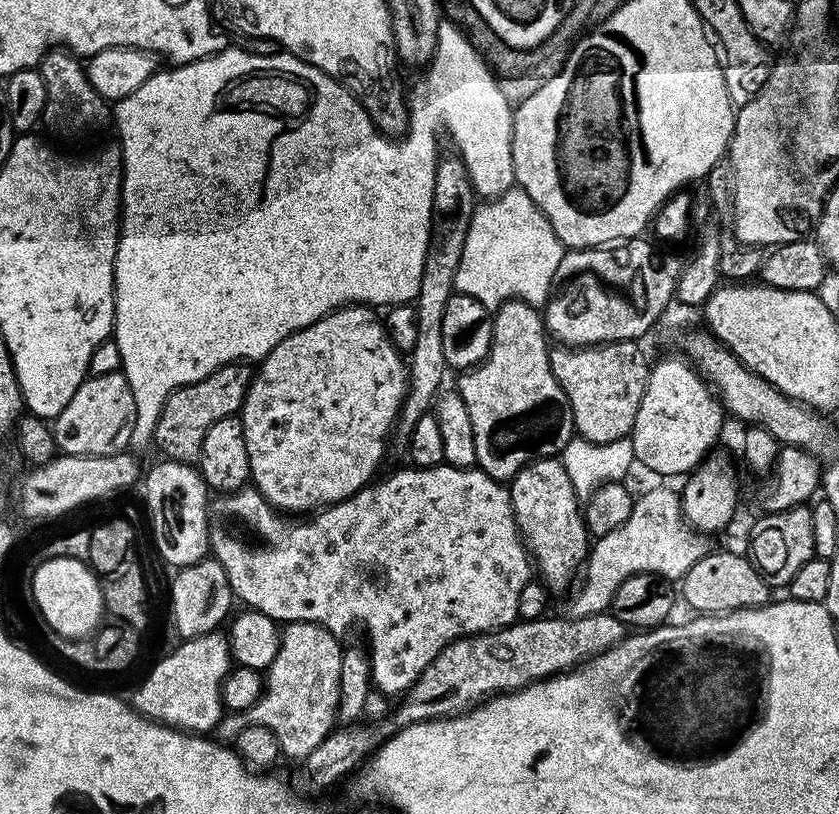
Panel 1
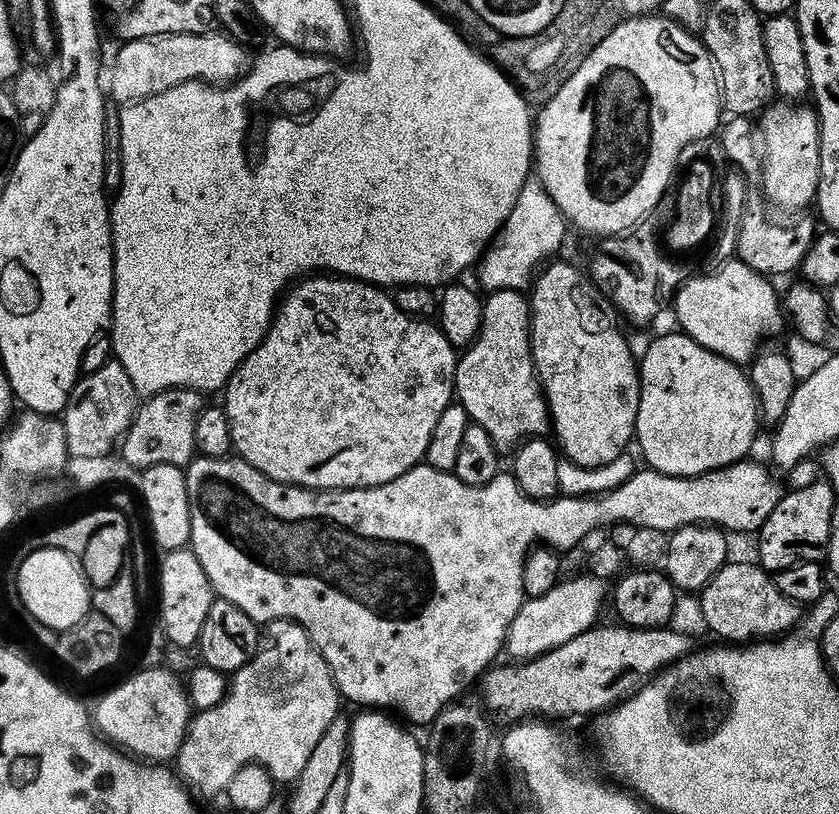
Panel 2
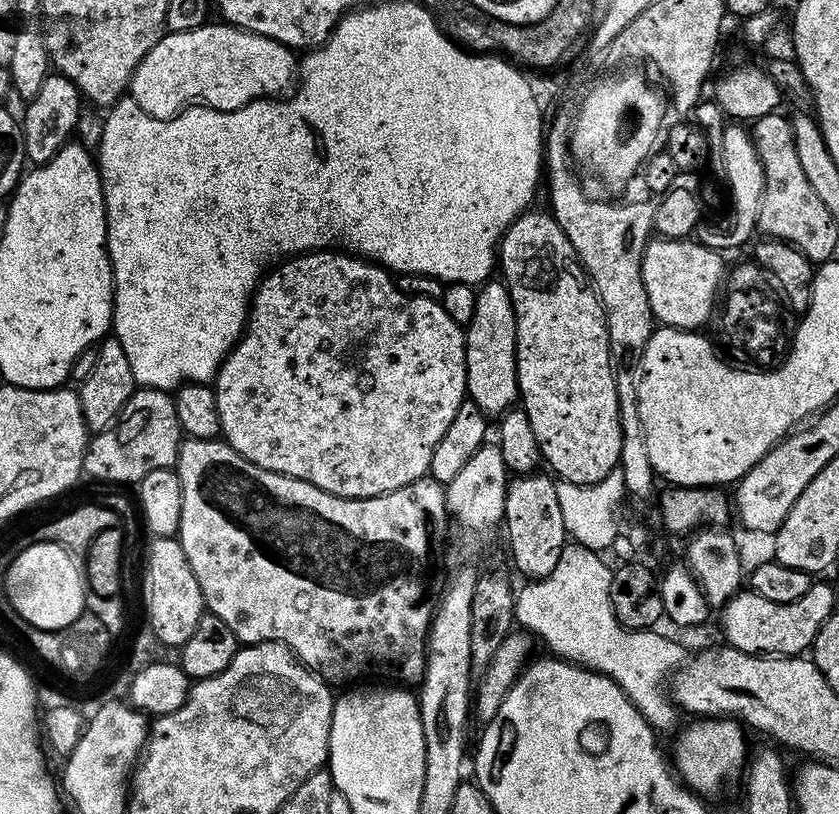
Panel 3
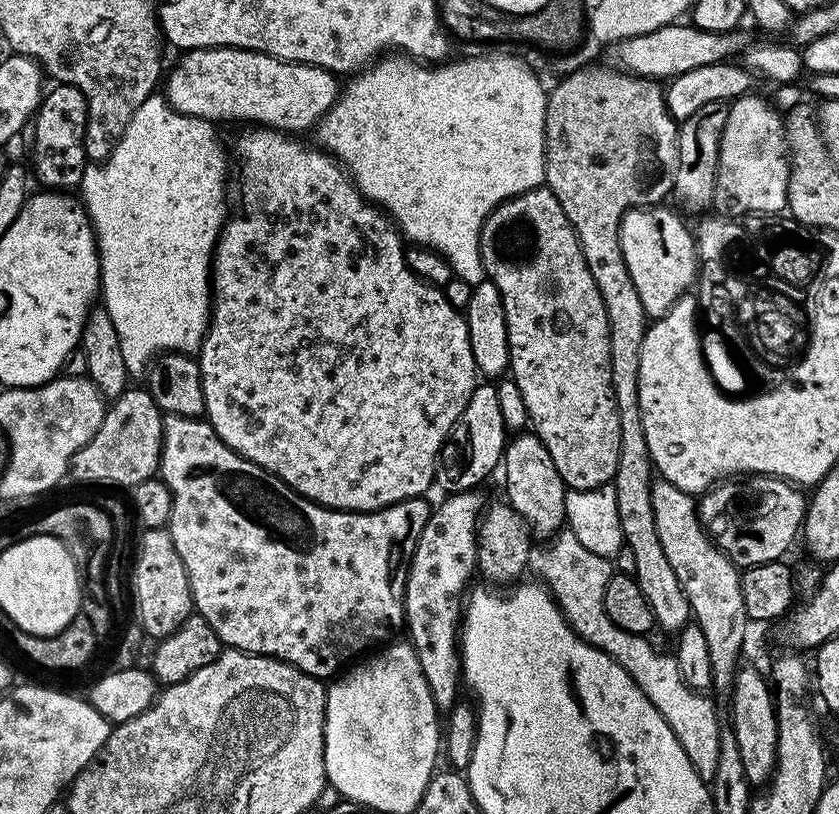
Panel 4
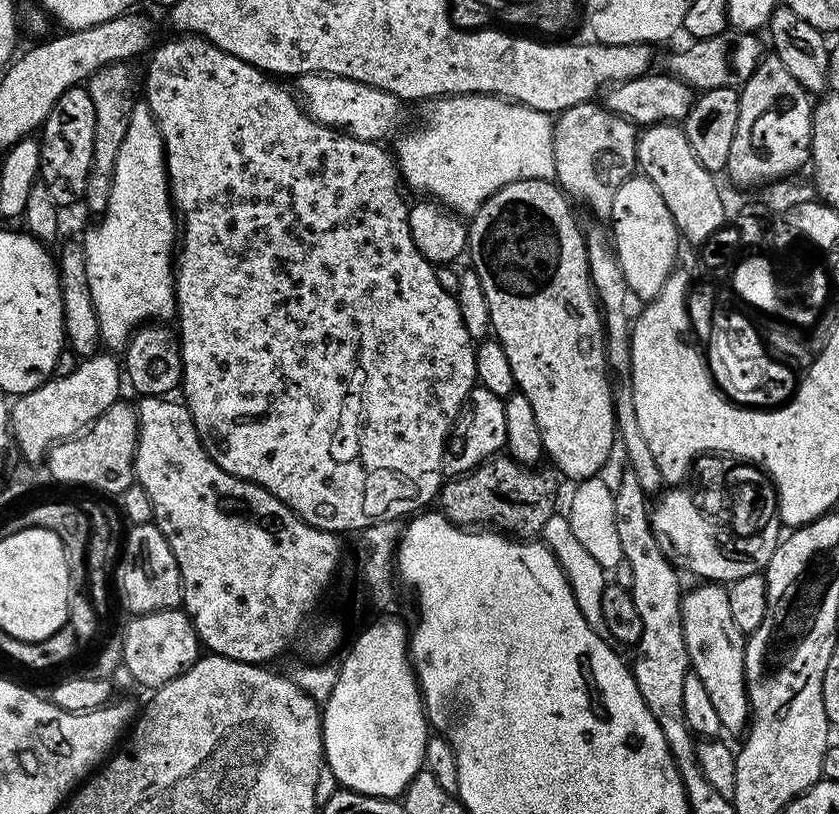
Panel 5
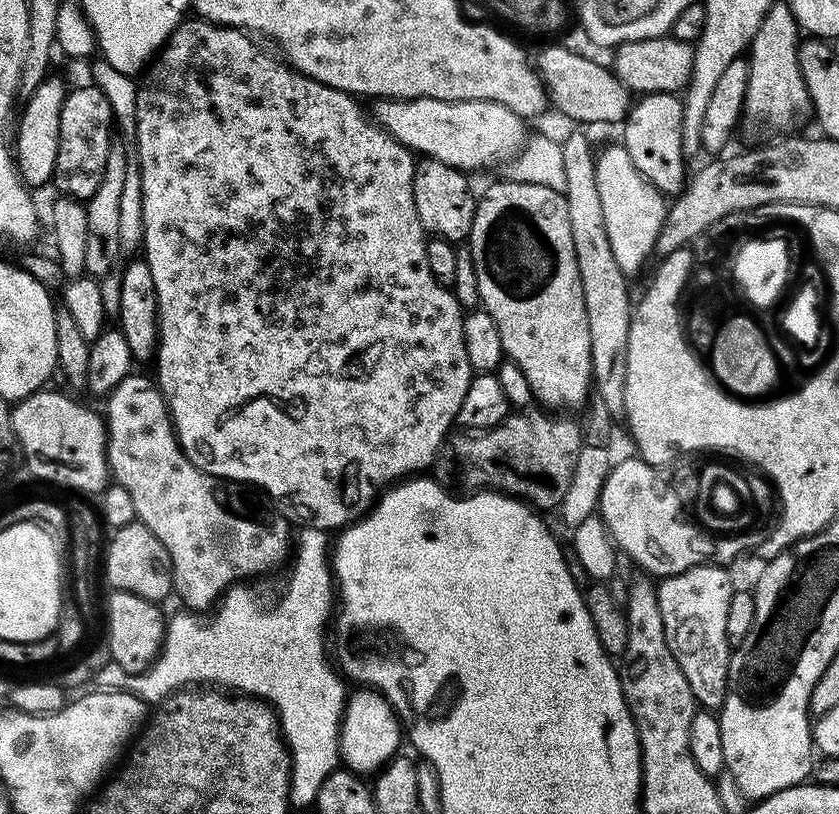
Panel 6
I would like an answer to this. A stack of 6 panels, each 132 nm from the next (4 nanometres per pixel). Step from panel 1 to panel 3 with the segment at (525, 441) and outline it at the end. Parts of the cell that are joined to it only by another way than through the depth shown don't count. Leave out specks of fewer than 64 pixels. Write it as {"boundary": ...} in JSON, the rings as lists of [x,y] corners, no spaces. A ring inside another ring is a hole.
{"boundary":[[[487,281],[478,291],[474,302],[474,318],[466,326],[464,349],[466,350],[467,399],[472,400],[489,417],[496,418],[517,403],[520,387],[516,381],[516,319],[508,288],[503,281]]]}

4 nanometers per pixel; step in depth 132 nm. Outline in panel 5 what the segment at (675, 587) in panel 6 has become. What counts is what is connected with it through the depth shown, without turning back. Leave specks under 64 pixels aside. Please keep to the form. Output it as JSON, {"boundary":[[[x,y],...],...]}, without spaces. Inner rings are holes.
{"boundary":[[[720,582],[697,584],[700,584],[697,588],[692,588],[689,592],[687,589],[680,601],[688,662],[691,671],[698,678],[702,678],[702,683],[710,694],[721,729],[725,733],[729,732],[730,735],[739,737],[747,733],[752,714],[744,677],[746,636],[738,630],[738,626],[734,626],[734,617],[730,615],[727,587]]]}

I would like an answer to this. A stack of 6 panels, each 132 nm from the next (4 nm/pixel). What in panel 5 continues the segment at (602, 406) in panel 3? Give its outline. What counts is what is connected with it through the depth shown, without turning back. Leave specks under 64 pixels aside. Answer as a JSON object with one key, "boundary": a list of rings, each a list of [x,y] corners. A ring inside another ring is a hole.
{"boundary":[[[516,180],[495,192],[471,217],[468,224],[466,256],[467,259],[472,259],[470,268],[477,272],[477,276],[481,280],[482,291],[486,296],[486,306],[490,306],[491,331],[494,333],[494,339],[502,346],[502,350],[506,350],[506,359],[510,361],[510,370],[514,370],[514,382],[517,389],[530,402],[530,407],[534,409],[534,419],[538,421],[538,431],[542,433],[544,455],[549,461],[552,459],[553,466],[551,465],[551,467],[561,477],[563,477],[562,475],[569,476],[572,482],[579,482],[599,477],[603,463],[610,455],[610,448],[618,437],[616,435],[614,388],[611,383],[608,385],[610,369],[604,355],[606,343],[604,321],[601,309],[598,307],[596,294],[592,290],[592,279],[588,273],[588,255],[584,245],[584,232],[582,227],[580,228],[579,222],[576,221],[571,207],[573,208],[573,205],[570,203],[569,197],[565,196],[552,180]]]}

